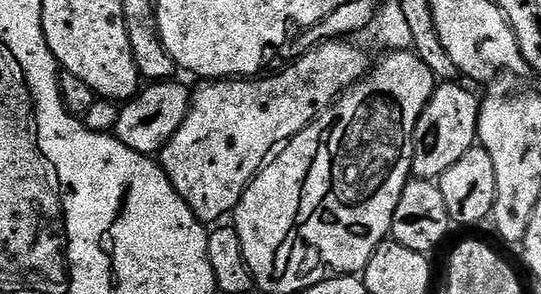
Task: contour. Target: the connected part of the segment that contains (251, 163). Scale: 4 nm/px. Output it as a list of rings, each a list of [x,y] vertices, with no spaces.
[[[349,41],[320,43],[306,55],[296,56],[292,60],[294,63],[283,68],[278,75],[214,79],[202,82],[201,88],[192,92],[187,117],[183,125],[179,125],[175,137],[171,137],[171,141],[167,141],[160,151],[159,162],[171,185],[175,185],[179,197],[187,201],[197,219],[206,225],[213,225],[224,220],[221,219],[224,215],[232,216],[249,183],[270,156],[364,77],[370,70],[371,59],[351,44]]]

